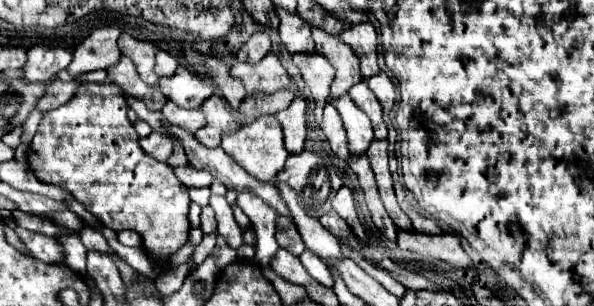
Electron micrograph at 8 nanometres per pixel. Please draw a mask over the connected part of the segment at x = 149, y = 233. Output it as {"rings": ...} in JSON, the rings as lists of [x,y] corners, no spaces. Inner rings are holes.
{"rings":[[[82,83],[78,93],[58,109],[46,111],[38,133],[28,149],[28,163],[34,175],[44,183],[58,183],[74,195],[104,227],[112,231],[130,229],[140,233],[146,255],[158,263],[158,253],[178,251],[188,237],[188,189],[176,179],[170,165],[146,155],[138,143],[138,133],[126,115],[126,101],[118,85],[112,83]]]}

